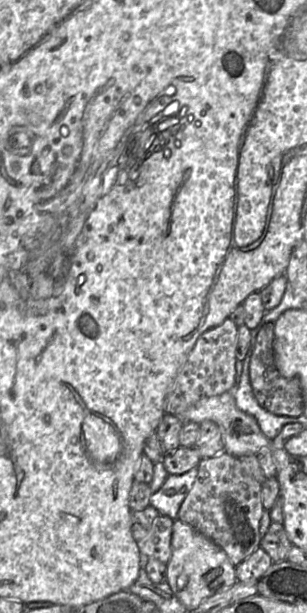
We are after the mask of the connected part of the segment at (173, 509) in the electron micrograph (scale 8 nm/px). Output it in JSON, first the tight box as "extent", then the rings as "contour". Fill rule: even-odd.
{"extent":[150,467,197,519],"contour":[[[197,467],[183,474],[169,474],[160,489],[151,495],[150,505],[161,515],[178,519],[180,506],[190,492],[197,474]]]}

